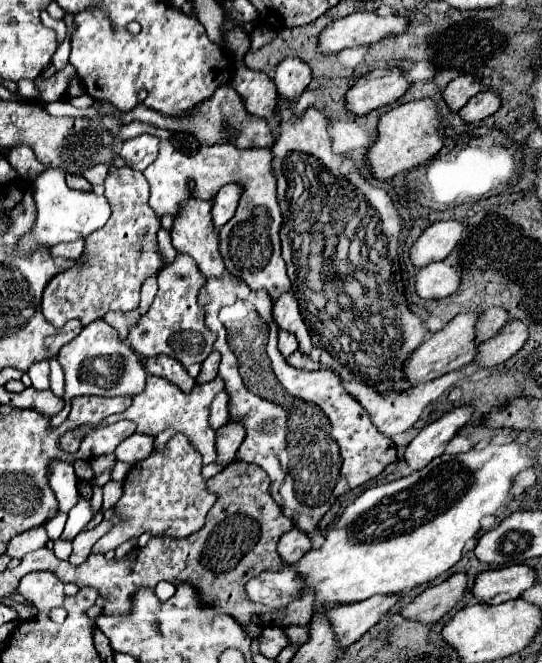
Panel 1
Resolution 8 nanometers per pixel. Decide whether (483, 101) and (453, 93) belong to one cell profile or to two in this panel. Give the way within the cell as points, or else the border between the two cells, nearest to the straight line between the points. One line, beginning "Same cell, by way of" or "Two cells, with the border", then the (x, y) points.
Two cells, with the border (458, 112), (468, 100), (471, 100), (478, 92), (484, 90)

